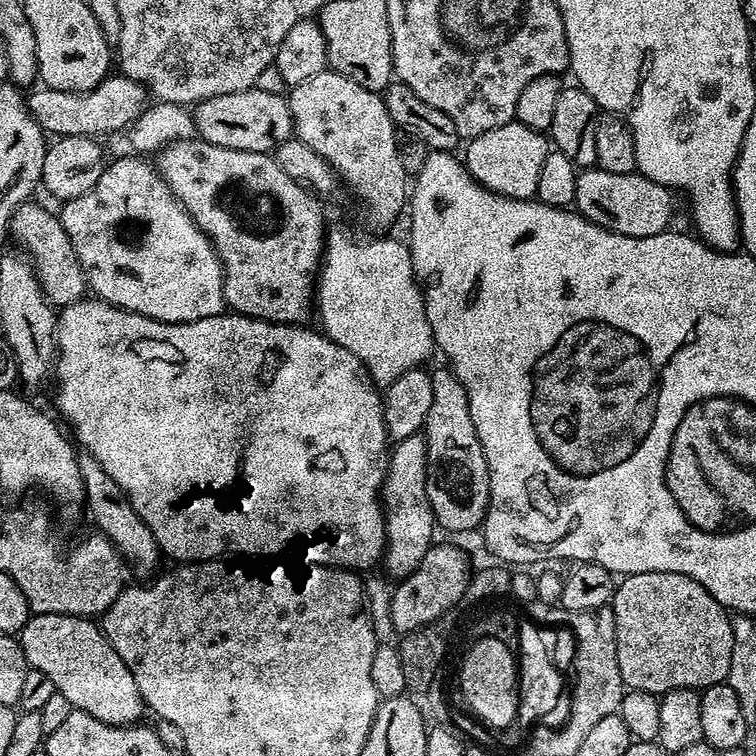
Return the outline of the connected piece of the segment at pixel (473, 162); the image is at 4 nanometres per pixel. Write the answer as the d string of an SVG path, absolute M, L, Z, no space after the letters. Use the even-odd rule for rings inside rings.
M514 119L506 126L497 126L494 130L486 130L486 134L478 134L467 141L466 147L468 149L462 152L464 165L479 184L512 200L531 200L535 197L538 174L550 151L550 140L545 133L530 130L530 126L522 126Z

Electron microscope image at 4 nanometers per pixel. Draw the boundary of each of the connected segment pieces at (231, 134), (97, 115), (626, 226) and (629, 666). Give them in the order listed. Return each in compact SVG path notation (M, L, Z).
M256 87L238 90L238 94L222 94L218 98L206 98L191 109L194 132L197 137L214 146L230 150L250 150L251 152L271 153L282 142L293 139L292 115L287 99L278 93L266 93Z
M123 74L109 75L94 90L67 92L53 88L37 87L27 93L28 112L40 123L45 133L53 137L91 136L105 138L111 132L123 133L131 128L150 103L150 93L144 85Z
M593 166L583 169L578 175L578 190L574 208L590 222L594 222L614 234L646 238L650 234L665 231L671 225L668 223L672 220L672 196L673 193L666 186L640 175L637 171L630 174L610 174L610 170L602 170Z
M643 572L642 574L623 577L616 585L616 592L612 595L610 607L614 614L614 626L617 628L620 638L618 642L618 670L622 670L625 689L633 688L634 690L663 694L679 688L703 690L727 681L728 671L730 670L730 654L734 650L733 617L703 586L694 582L694 578L690 578L686 574L674 574L673 572Z

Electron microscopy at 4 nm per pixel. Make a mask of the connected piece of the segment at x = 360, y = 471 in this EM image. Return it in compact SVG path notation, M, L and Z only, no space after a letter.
M85 298L74 302L70 306L59 309L56 321L56 346L58 359L54 365L55 379L60 379L60 385L56 388L56 408L64 415L63 423L76 431L74 440L83 451L88 452L114 478L114 482L124 492L124 497L130 502L132 509L146 522L150 534L154 534L156 544L161 553L168 556L172 562L199 562L201 560L219 560L227 557L227 552L237 552L237 557L252 558L248 556L272 556L268 558L280 558L283 552L297 552L304 559L305 565L321 564L327 568L346 568L349 570L361 570L360 568L372 568L381 563L384 558L384 543L386 542L386 530L384 529L384 509L382 507L382 489L384 476L388 473L388 457L390 455L390 441L388 431L384 429L384 402L381 389L370 378L366 366L350 350L339 348L323 331L315 327L301 326L299 324L275 324L269 320L255 320L249 316L237 316L235 314L221 314L202 318L198 322L186 322L185 324L167 324L154 318L146 318L137 312L127 312L124 308L116 308L99 298Z

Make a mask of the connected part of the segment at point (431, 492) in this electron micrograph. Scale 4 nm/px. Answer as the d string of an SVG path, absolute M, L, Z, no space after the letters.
M441 366L432 372L434 399L422 435L428 451L428 477L426 494L430 498L436 523L448 534L479 529L484 523L490 502L490 474L486 466L486 454L482 442L478 442L478 430L470 418L470 402L462 382L452 369Z

